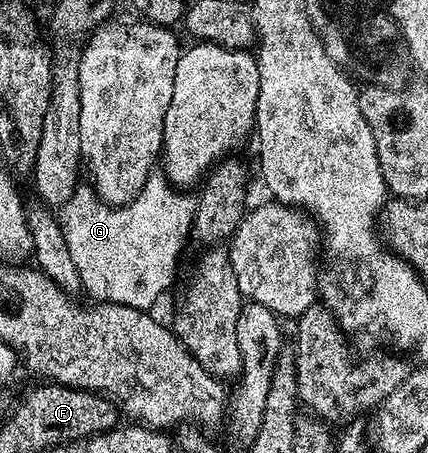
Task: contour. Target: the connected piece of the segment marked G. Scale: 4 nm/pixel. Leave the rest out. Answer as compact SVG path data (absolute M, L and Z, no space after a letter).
M154 171L145 180L137 198L126 205L109 205L98 197L92 184L81 183L73 190L73 196L60 206L59 220L67 251L71 251L75 271L79 271L82 290L86 294L89 292L94 302L126 305L146 311L154 308L152 305L164 295L165 288L177 273L177 259L185 239L190 238L193 215L197 212L197 197L184 197L181 193L184 192L170 185L164 172Z

